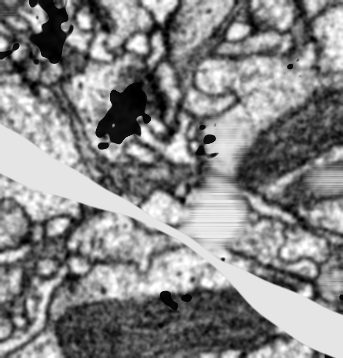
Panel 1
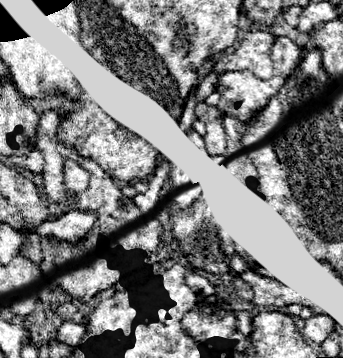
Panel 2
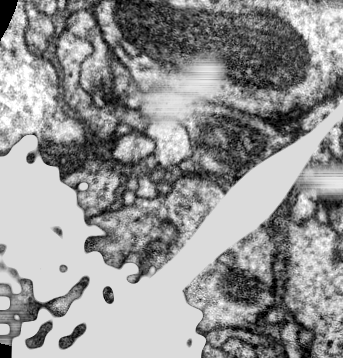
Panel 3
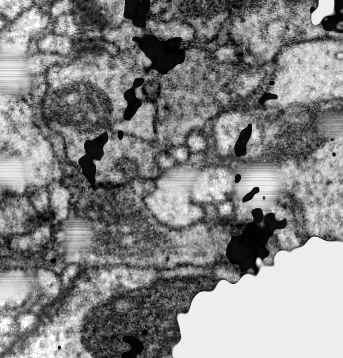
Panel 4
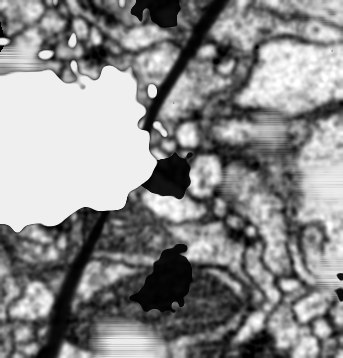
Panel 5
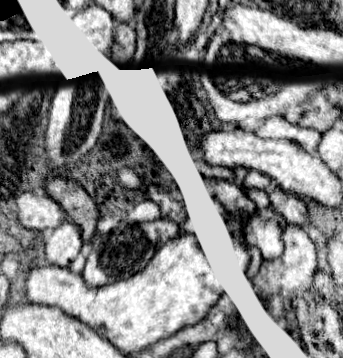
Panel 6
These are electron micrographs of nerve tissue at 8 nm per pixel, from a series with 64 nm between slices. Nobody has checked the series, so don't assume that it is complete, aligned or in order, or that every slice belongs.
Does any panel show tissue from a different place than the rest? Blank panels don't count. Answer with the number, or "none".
6

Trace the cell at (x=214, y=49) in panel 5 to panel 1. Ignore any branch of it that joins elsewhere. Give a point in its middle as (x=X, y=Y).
(x=237, y=31)

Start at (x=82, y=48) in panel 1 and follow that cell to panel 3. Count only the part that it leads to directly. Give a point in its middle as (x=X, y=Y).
(x=242, y=350)

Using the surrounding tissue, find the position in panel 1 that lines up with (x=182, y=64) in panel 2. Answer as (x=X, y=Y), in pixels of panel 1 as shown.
(x=293, y=182)

